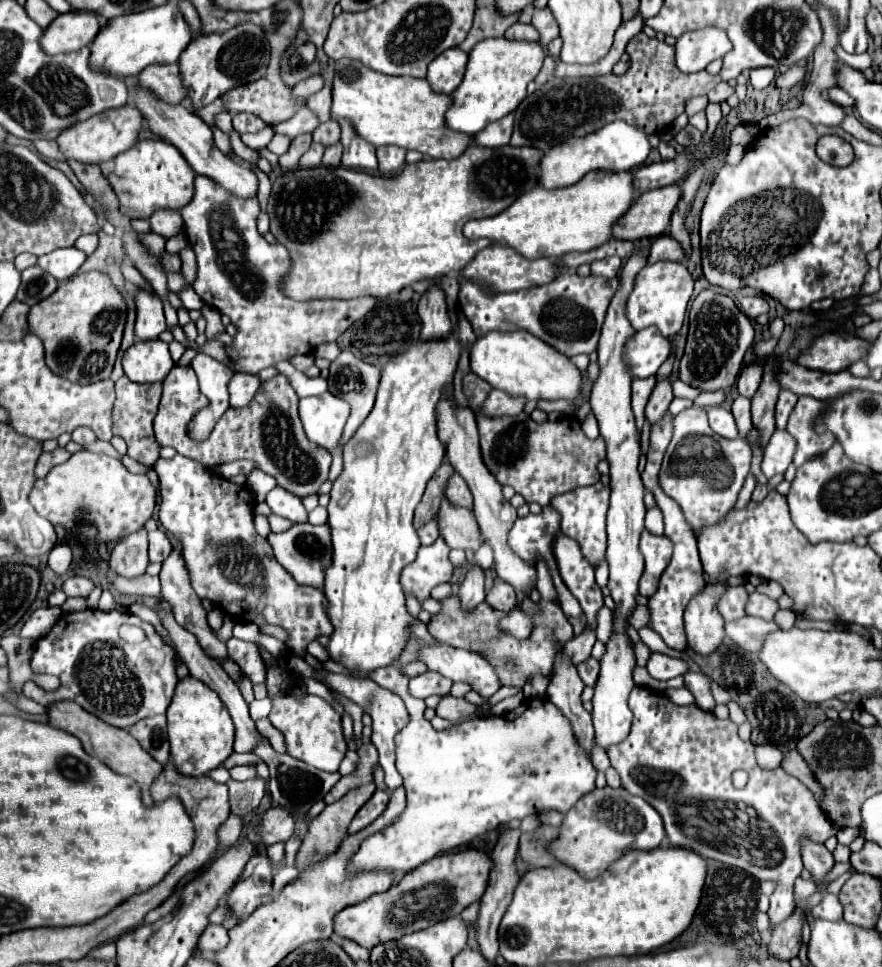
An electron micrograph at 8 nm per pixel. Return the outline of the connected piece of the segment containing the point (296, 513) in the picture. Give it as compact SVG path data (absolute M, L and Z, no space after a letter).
M280 486L270 490L270 494L266 496L266 504L270 506L270 510L274 514L284 516L292 522L306 522L308 520L308 512L306 512L302 500Z

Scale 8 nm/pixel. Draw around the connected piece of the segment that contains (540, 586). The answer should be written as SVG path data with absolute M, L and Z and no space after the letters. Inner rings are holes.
M538 562L536 570L536 589L541 595L541 600L538 604L534 602L522 602L520 604L520 608L524 608L524 612L528 612L528 616L532 616L532 636L528 636L528 640L524 640L524 642L512 640L512 636L504 636L504 632L500 632L500 620L506 616L504 612L496 612L492 606L482 602L470 614L464 614L460 608L460 600L456 596L442 600L442 612L432 618L432 622L428 624L428 632L440 642L446 642L454 648L464 648L464 650L470 650L470 652L484 656L496 668L496 674L500 676L500 682L504 686L522 688L524 682L532 674L538 674L538 672L542 676L550 676L552 664L554 664L556 640L568 642L570 638L574 637L574 633L573 627L568 622L562 608L553 602L553 600L557 600L558 596L554 586L552 586L550 574L546 572L548 568L542 562Z

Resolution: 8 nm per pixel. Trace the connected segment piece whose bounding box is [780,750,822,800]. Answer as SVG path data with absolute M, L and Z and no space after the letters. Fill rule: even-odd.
M790 750L790 752L784 754L780 768L784 768L788 774L796 776L802 784L806 784L806 786L814 792L816 800L822 798L822 788L820 788L820 784L816 782L816 778L814 778L814 774L810 772L808 764L802 760L802 756L800 756L796 750Z

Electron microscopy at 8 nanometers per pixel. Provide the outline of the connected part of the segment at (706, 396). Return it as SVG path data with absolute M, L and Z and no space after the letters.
M702 392L694 400L694 406L698 406L698 408L710 408L710 406L724 404L724 400L726 400L726 394L724 392Z

